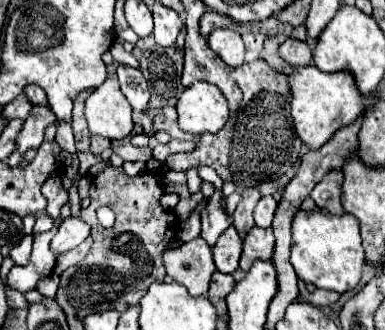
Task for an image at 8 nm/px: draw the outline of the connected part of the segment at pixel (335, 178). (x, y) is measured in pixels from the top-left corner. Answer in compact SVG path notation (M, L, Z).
M329 170L311 192L311 198L315 200L315 204L333 214L343 214L343 206L339 200L341 198L341 182L343 182L341 170Z

